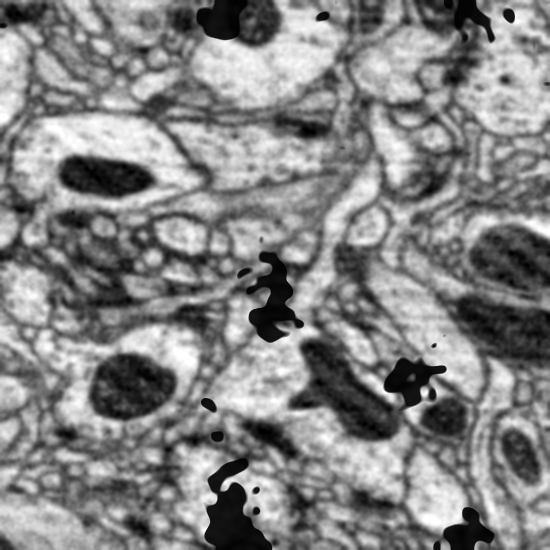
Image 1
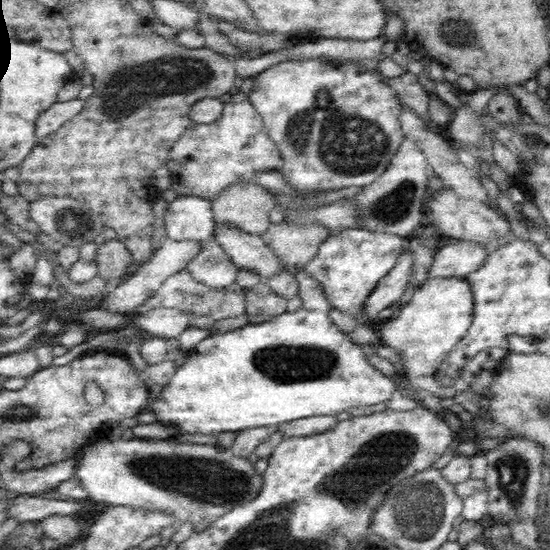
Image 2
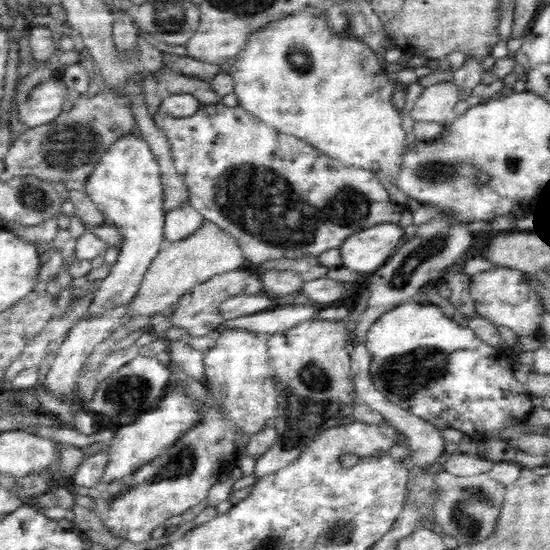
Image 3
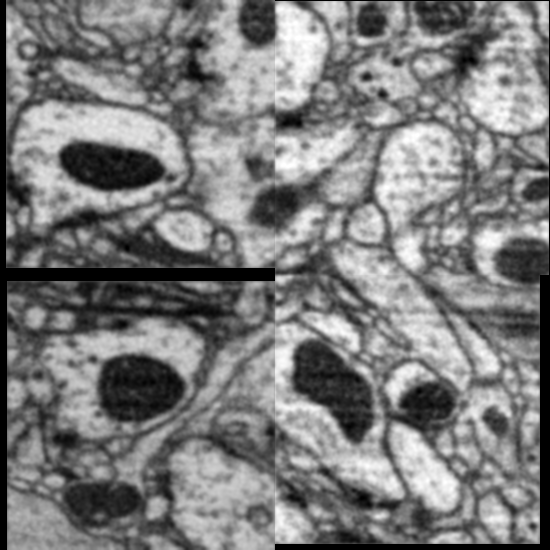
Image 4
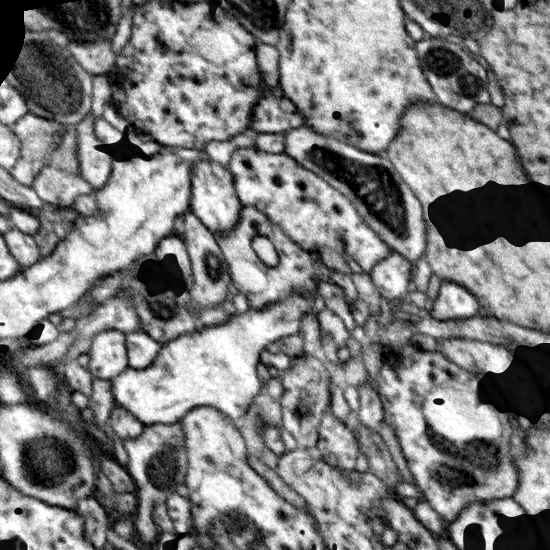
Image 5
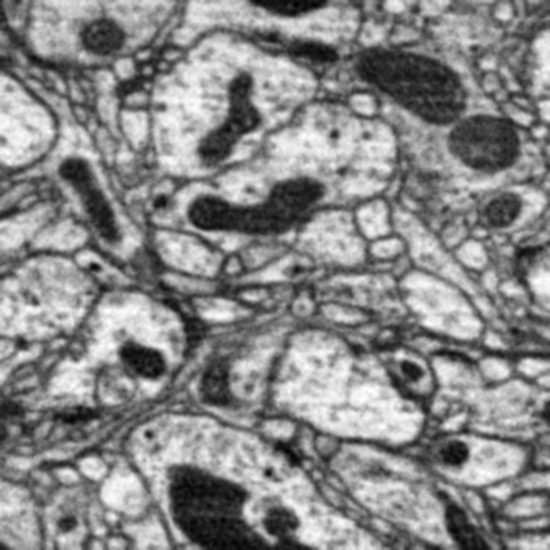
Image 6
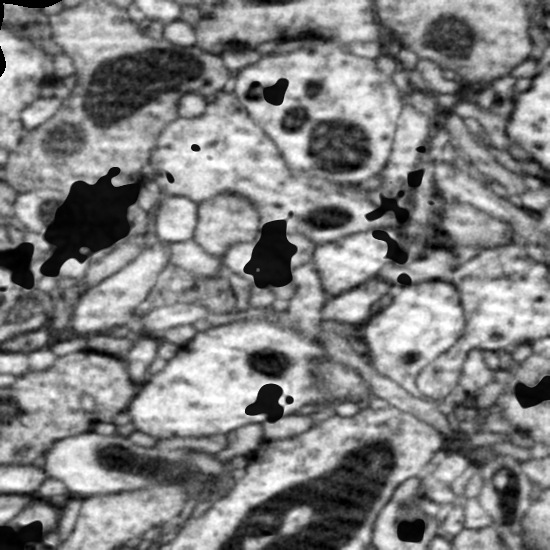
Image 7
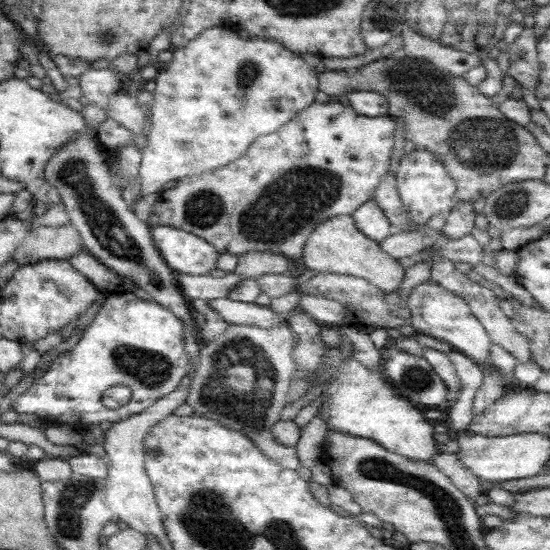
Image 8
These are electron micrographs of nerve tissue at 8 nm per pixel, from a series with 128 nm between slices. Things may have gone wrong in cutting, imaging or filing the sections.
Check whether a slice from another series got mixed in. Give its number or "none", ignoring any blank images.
5

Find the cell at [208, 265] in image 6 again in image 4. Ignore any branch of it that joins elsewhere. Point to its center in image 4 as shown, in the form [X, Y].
[191, 232]

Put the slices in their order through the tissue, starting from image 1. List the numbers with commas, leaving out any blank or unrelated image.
1, 4, 3, 8, 6, 7, 2

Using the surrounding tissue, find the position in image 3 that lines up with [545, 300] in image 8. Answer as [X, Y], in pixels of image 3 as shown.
[7, 301]

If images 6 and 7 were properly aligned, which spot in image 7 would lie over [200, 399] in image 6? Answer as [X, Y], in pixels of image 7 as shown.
[349, 399]

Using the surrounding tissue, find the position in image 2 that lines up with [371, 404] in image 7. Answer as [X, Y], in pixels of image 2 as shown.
[382, 406]

